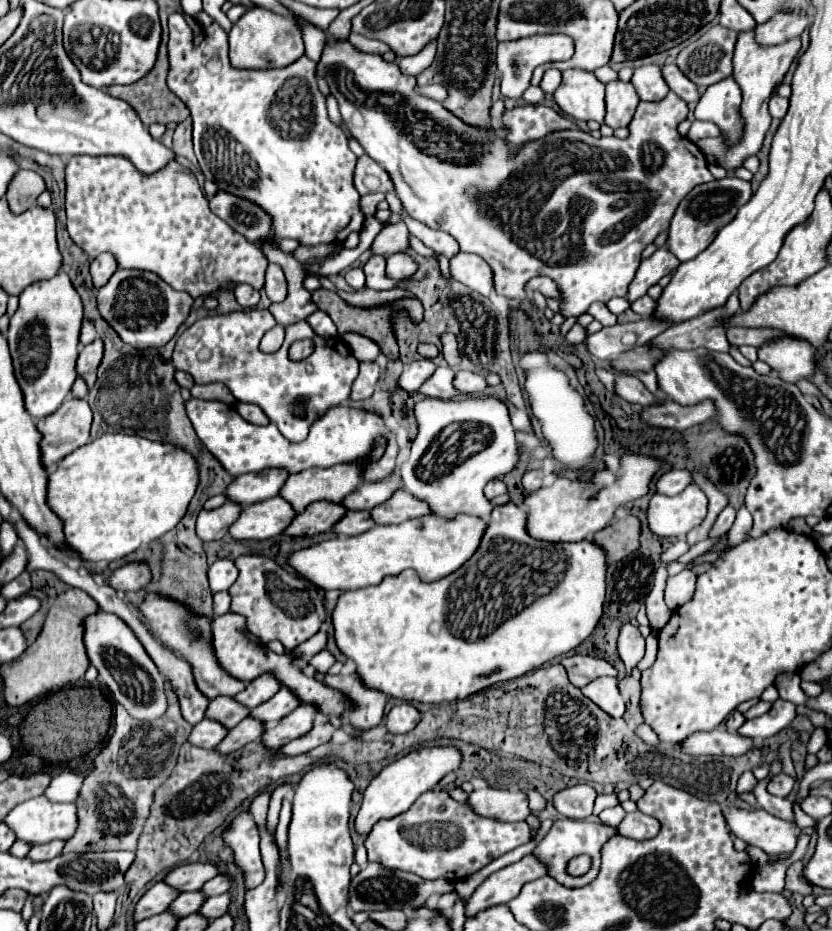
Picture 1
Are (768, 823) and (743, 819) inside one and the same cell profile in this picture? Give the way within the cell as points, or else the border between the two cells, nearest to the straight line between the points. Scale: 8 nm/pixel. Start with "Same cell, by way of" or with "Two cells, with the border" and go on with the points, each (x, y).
Same cell, by way of (754, 830)

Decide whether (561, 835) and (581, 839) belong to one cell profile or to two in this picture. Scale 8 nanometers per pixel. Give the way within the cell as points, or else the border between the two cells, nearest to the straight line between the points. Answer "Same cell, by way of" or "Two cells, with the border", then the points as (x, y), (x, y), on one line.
Same cell, by way of (571, 839)

